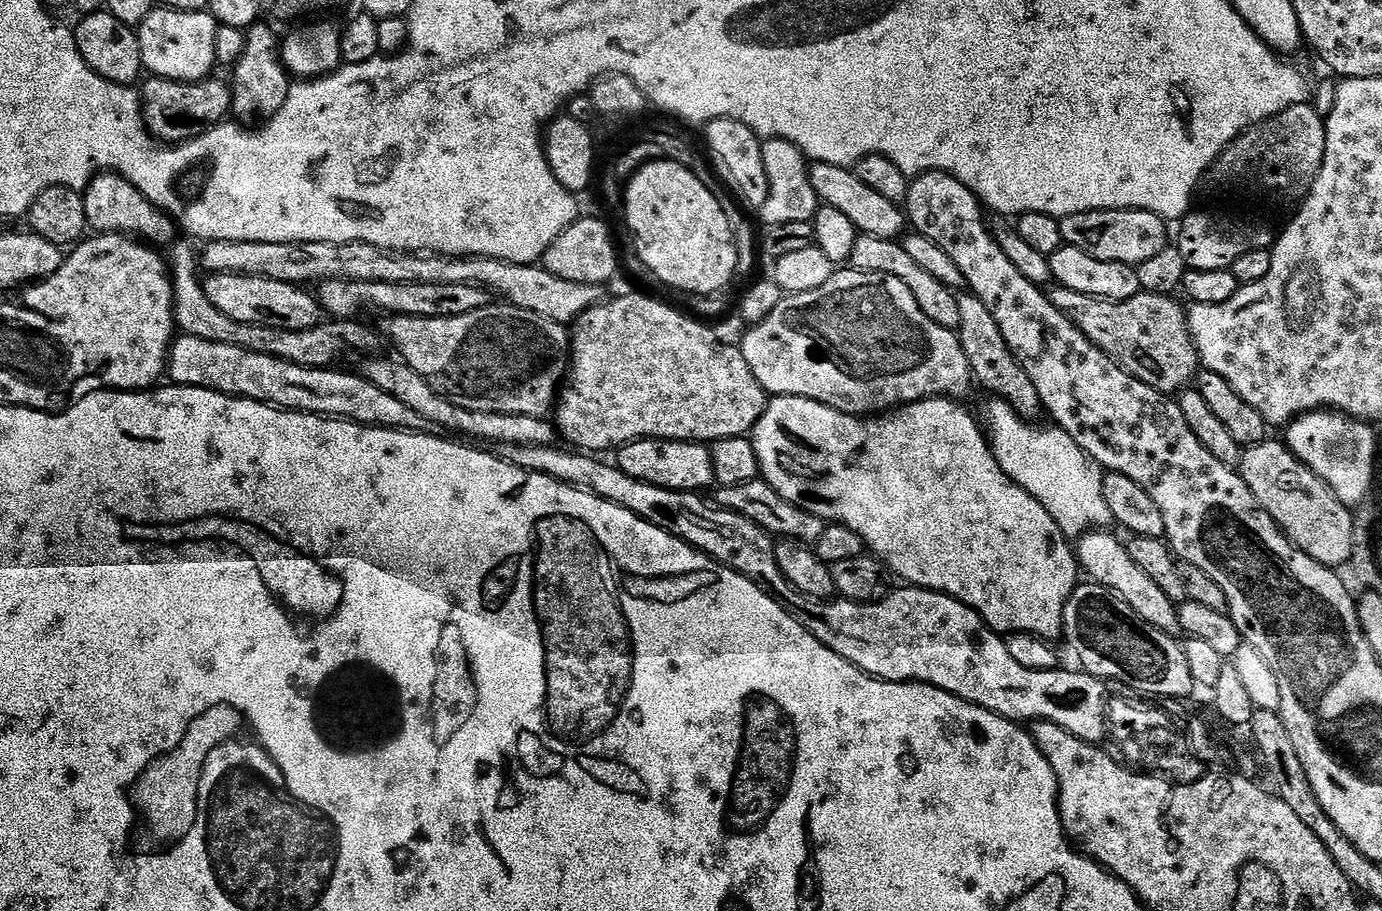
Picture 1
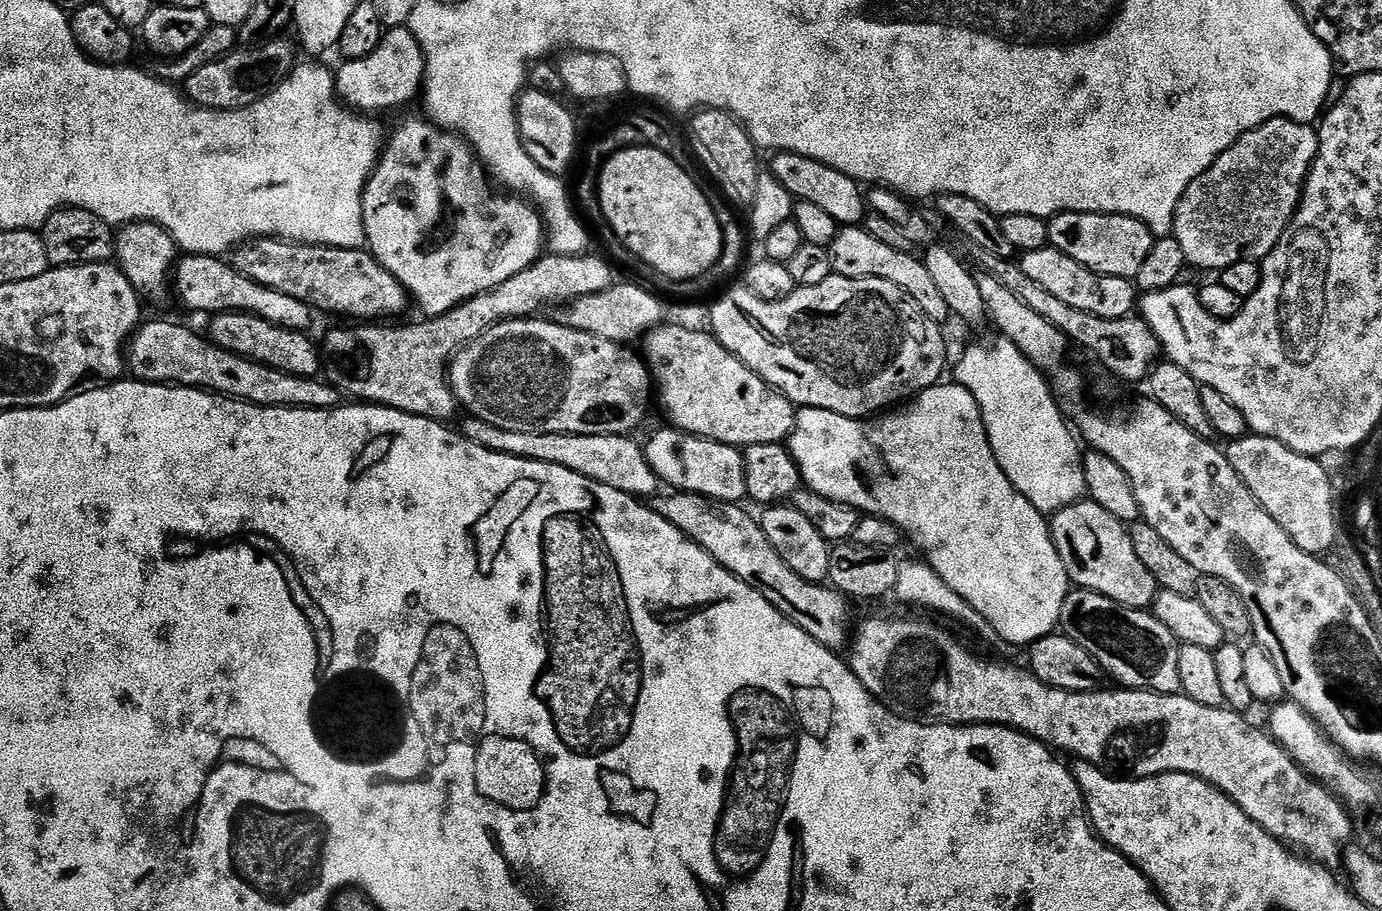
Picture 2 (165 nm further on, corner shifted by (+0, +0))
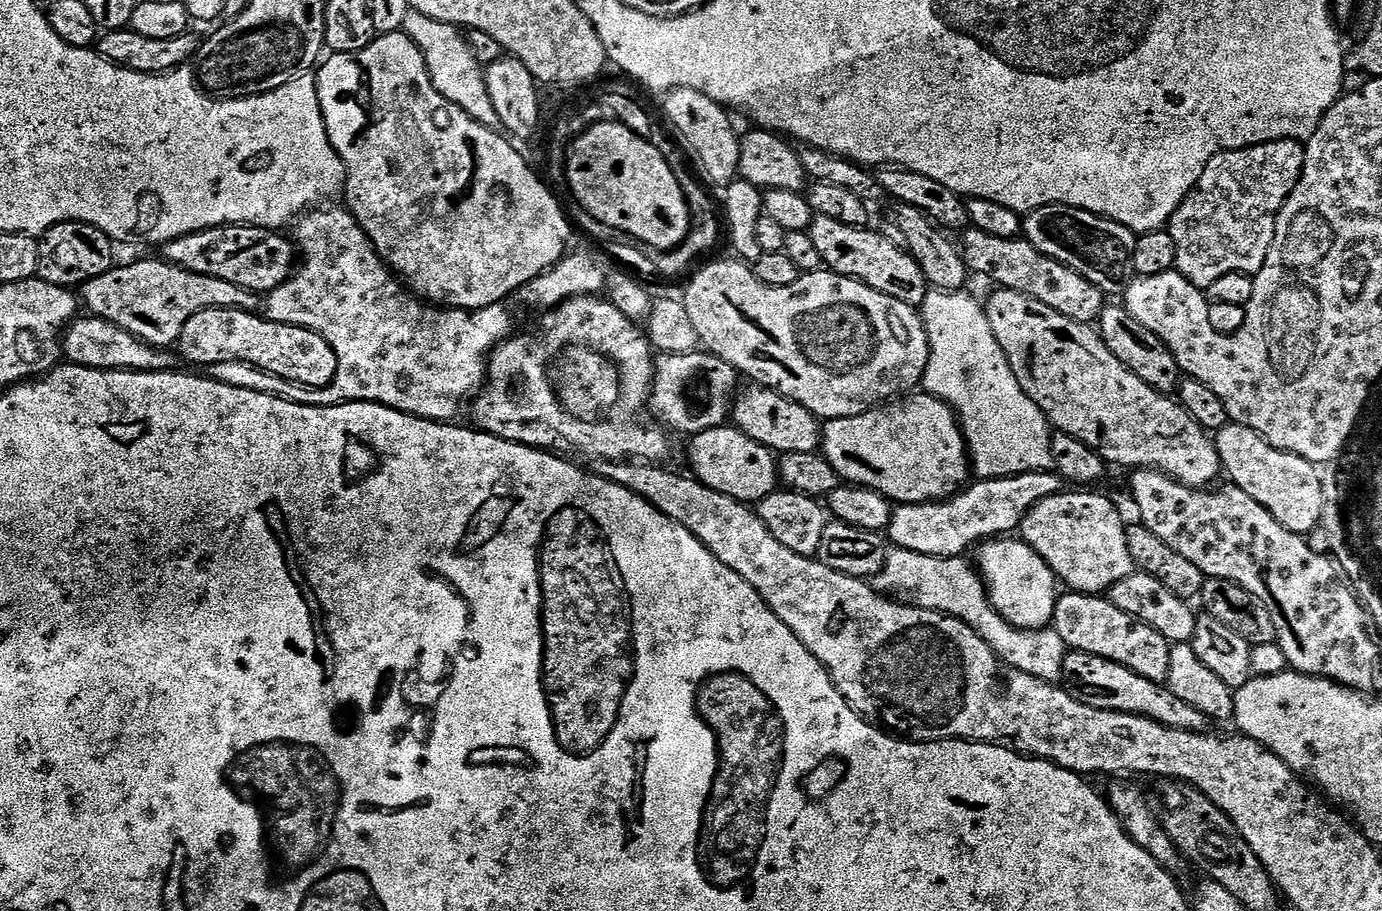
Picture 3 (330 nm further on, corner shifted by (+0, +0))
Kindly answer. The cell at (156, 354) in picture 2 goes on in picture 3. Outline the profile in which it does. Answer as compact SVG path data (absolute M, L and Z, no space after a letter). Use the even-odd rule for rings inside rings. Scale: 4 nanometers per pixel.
M91 314L81 315L68 325L62 337L62 352L67 363L83 368L107 368L121 372L167 372L175 369L178 363L175 351L156 348L122 326Z

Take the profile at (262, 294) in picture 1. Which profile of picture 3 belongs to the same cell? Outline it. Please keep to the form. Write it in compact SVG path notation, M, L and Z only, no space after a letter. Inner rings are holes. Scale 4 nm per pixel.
M163 258L140 260L125 268L113 267L112 271L87 281L83 288L82 300L91 315L122 326L156 348L167 349L171 349L179 341L183 327L199 311L207 308L252 310L256 308L257 300L245 288L234 286L234 282L196 274L177 264L169 264Z

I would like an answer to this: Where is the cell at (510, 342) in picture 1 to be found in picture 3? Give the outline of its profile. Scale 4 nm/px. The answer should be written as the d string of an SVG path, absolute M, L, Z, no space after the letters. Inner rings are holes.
M707 350L688 352L685 356L664 354L658 360L656 383L651 395L650 404L653 409L656 407L656 412L660 415L658 417L659 423L668 430L677 428L680 432L695 434L705 432L711 428L723 428L729 423L734 401L738 396L736 380L738 381L736 368L730 366L730 362L722 362L722 358L712 355Z

